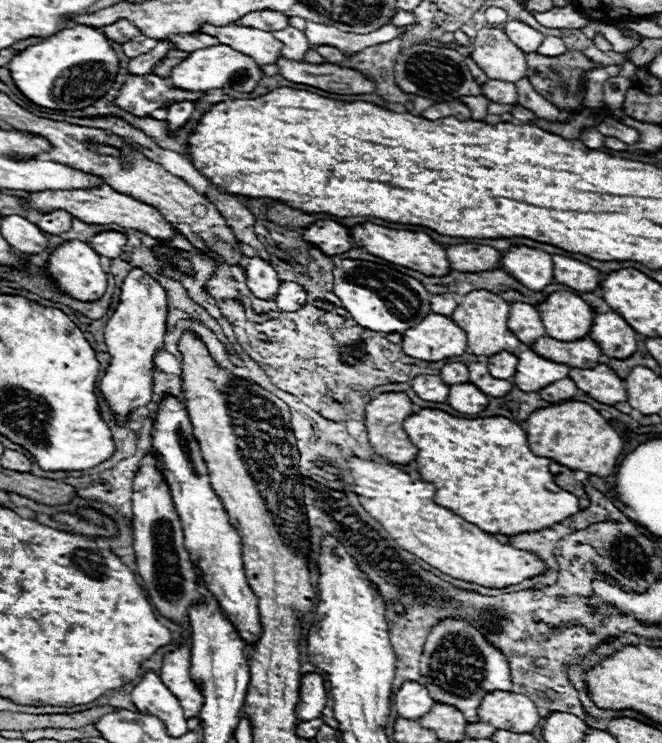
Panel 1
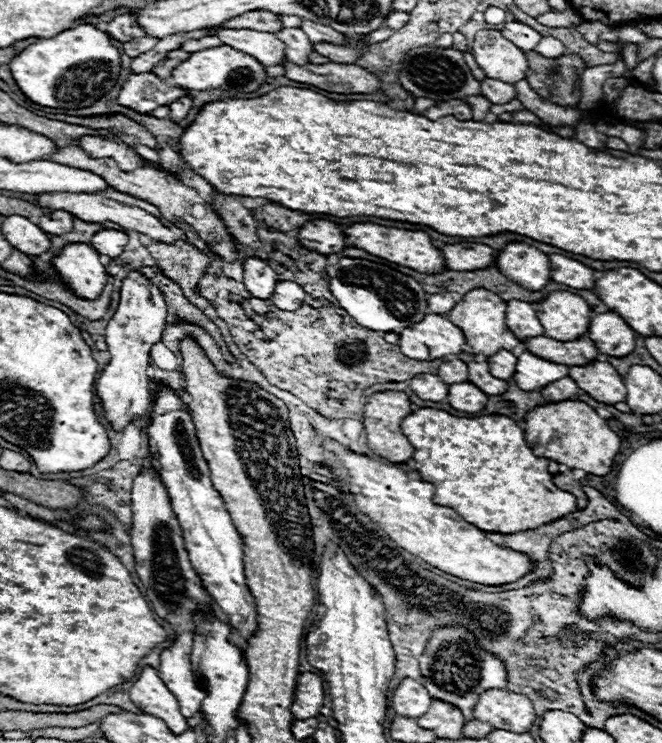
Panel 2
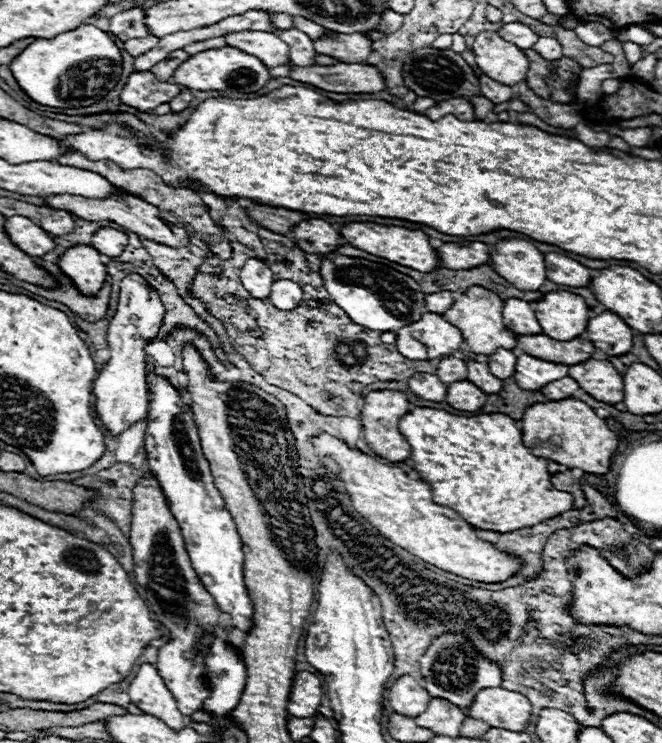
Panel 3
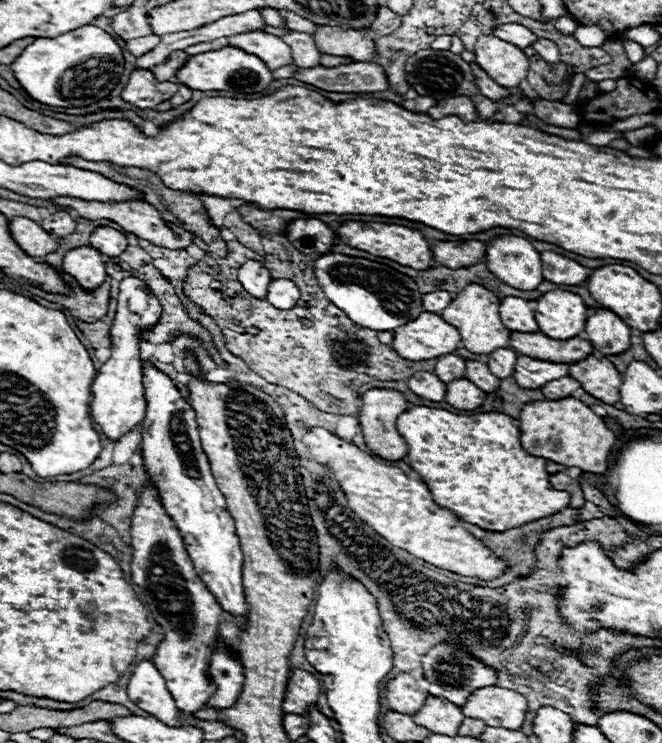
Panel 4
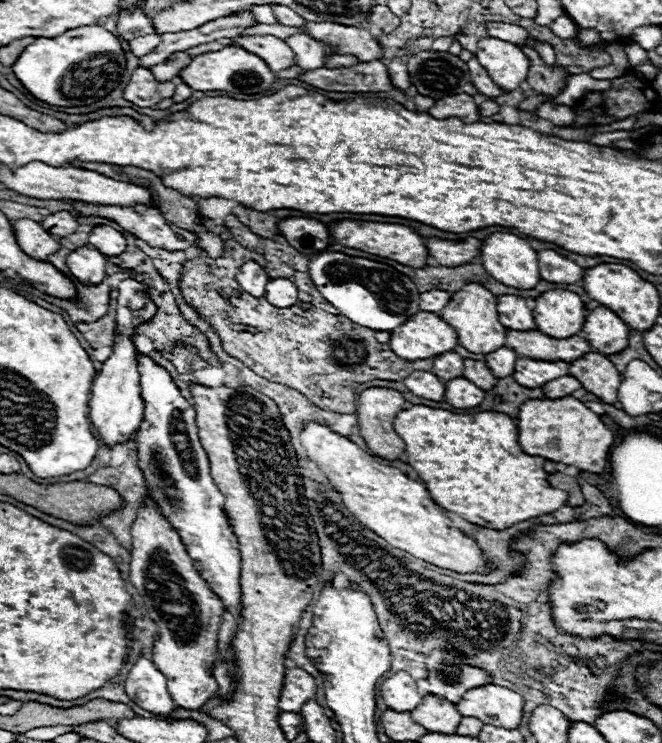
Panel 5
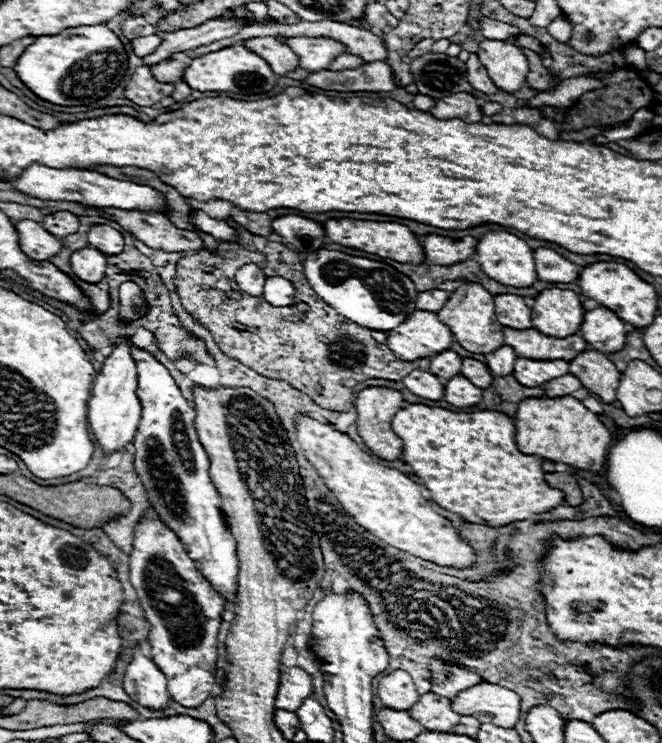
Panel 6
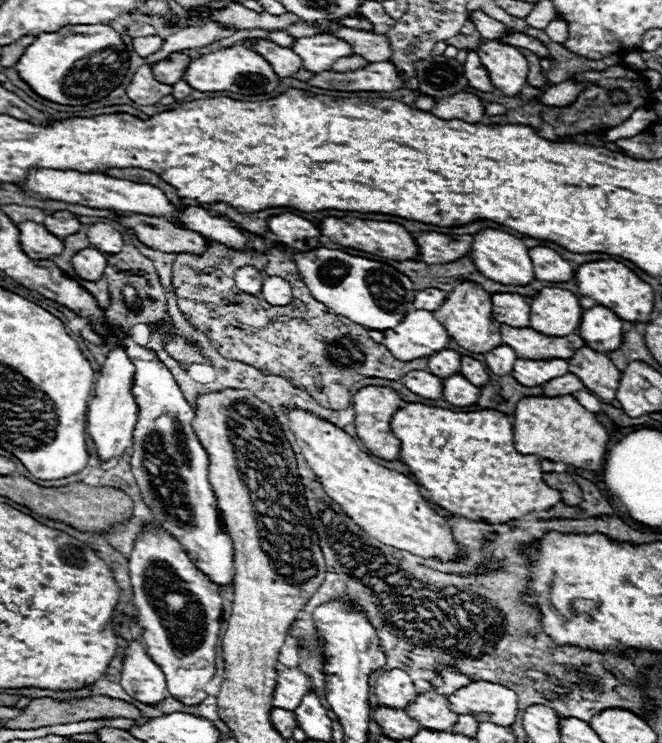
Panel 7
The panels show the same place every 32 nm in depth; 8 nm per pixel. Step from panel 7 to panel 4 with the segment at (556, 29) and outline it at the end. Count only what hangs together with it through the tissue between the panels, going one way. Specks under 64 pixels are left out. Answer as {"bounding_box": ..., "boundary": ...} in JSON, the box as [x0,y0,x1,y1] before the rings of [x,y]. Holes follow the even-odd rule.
{"bounding_box":[554,15,578,35],"boundary":[[[568,15],[556,19],[554,26],[564,35],[573,34],[578,27],[578,22]]]}

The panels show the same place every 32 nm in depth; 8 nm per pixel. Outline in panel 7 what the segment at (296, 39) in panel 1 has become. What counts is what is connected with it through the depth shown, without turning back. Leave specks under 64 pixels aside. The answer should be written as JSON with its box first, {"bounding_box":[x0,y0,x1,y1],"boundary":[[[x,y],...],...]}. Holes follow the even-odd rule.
{"bounding_box":[292,34,352,72],"boundary":[[[318,34],[312,38],[298,38],[292,44],[292,50],[300,56],[302,66],[310,72],[324,72],[340,56],[350,56],[352,48],[344,40],[334,36]]]}

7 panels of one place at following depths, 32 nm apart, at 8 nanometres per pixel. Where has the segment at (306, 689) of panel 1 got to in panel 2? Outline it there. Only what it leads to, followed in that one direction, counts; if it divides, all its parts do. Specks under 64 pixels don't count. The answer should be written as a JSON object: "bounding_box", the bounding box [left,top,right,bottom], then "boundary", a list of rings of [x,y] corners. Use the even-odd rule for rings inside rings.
{"bounding_box":[292,672,324,720],"boundary":[[[304,672],[298,676],[298,688],[296,688],[296,702],[292,706],[292,712],[298,720],[306,718],[318,718],[320,708],[324,706],[324,686],[322,678],[312,672]]]}

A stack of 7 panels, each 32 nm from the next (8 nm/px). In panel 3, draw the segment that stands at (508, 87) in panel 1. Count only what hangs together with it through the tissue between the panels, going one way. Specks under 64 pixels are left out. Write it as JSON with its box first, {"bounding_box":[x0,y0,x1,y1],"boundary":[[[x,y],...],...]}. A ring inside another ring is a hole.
{"bounding_box":[478,74,514,104],"boundary":[[[482,74],[478,78],[478,82],[480,82],[480,94],[494,104],[502,104],[502,102],[508,102],[510,98],[514,98],[514,90],[510,86],[498,84],[498,82],[490,80],[486,74]]]}

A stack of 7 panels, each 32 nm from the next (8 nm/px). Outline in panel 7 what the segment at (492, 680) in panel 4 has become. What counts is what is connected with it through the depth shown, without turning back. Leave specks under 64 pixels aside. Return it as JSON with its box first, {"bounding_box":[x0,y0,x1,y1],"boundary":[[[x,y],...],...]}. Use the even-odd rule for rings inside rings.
{"bounding_box":[436,668,474,696],"boundary":[[[438,668],[436,674],[442,680],[442,686],[438,686],[438,692],[442,692],[442,696],[450,696],[450,692],[456,692],[456,688],[462,688],[462,686],[474,682],[474,678],[464,676],[454,668]]]}

